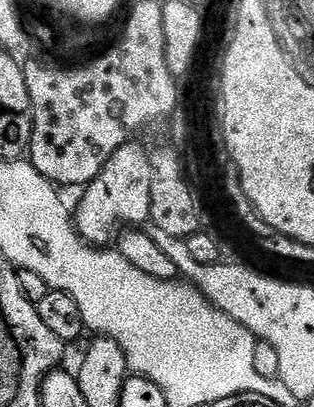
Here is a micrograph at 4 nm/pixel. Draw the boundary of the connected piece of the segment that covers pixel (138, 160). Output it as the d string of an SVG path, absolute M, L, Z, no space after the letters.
M139 142L120 146L101 168L100 174L83 189L83 196L72 216L78 235L92 246L104 246L113 239L114 230L147 223L151 212L152 168L150 152Z

